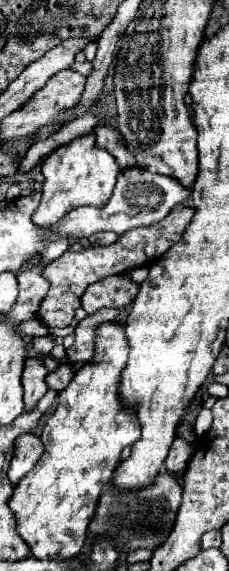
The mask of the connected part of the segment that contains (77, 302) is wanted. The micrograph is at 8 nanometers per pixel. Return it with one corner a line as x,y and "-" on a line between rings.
177,204
171,208
167,218
163,218
155,226
143,226
143,228
127,230
127,234
121,234
117,238
117,242
113,242
109,246
85,248
81,252
67,250
61,258
51,262
45,270
45,278
51,282
51,290
49,290
49,296
43,300
37,316
49,326
57,326
57,328
69,326
75,310
81,306
81,296
89,284
103,280
107,276
123,274
123,272
137,268
137,266
143,266
143,264
153,264
175,242
179,242
179,238
183,236
183,230
189,226
191,218
193,218
193,208

